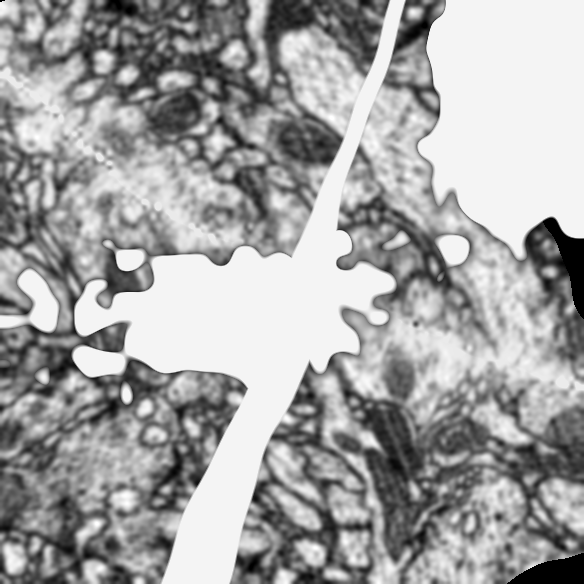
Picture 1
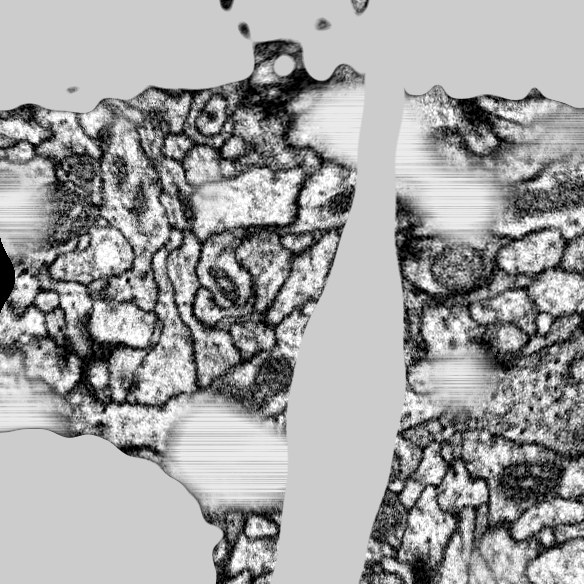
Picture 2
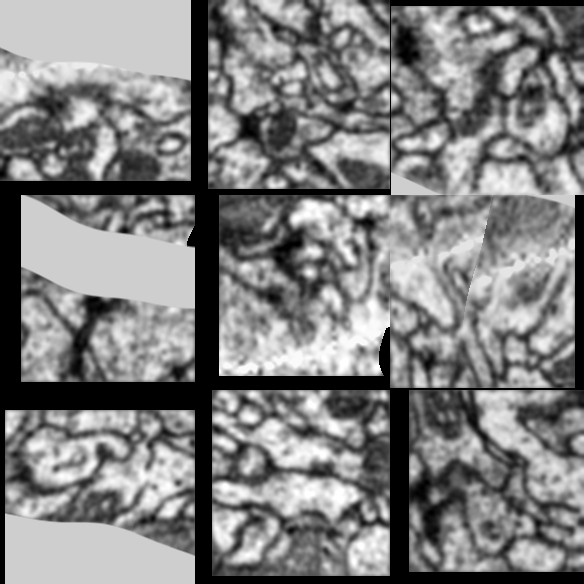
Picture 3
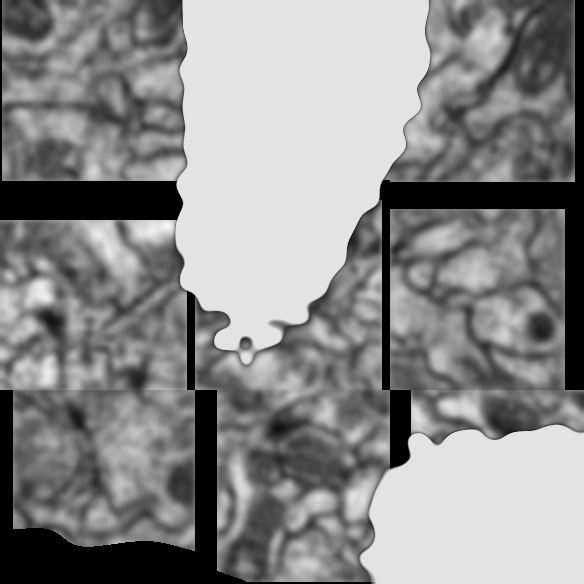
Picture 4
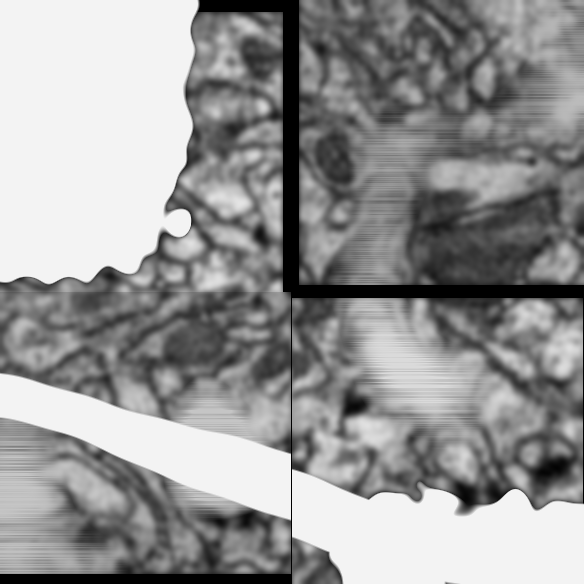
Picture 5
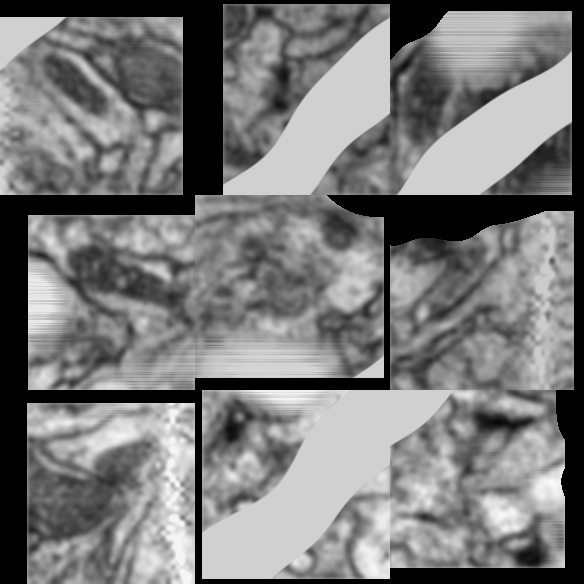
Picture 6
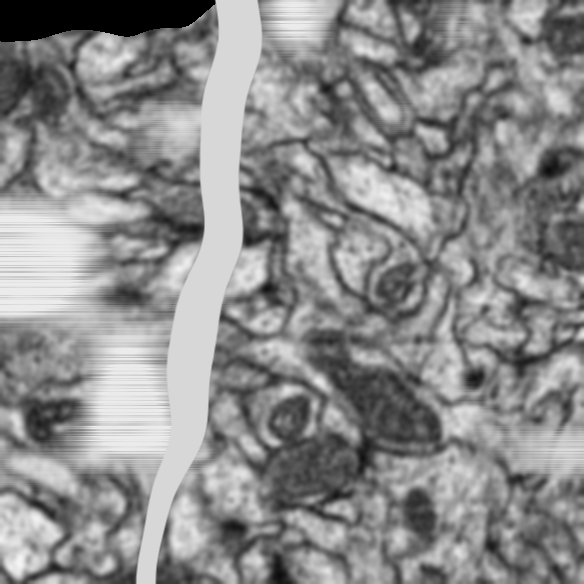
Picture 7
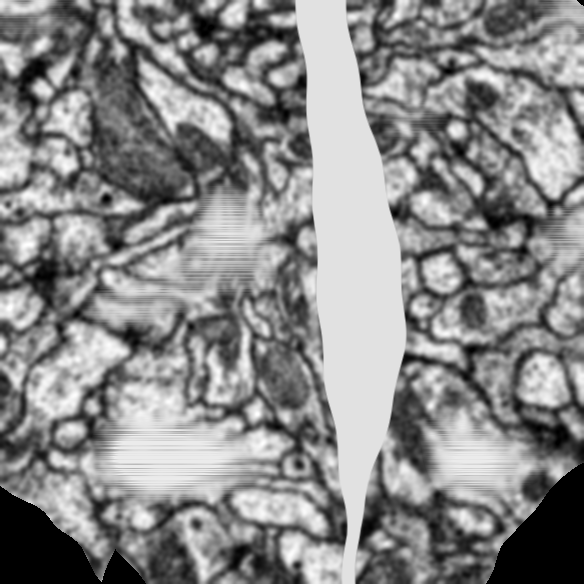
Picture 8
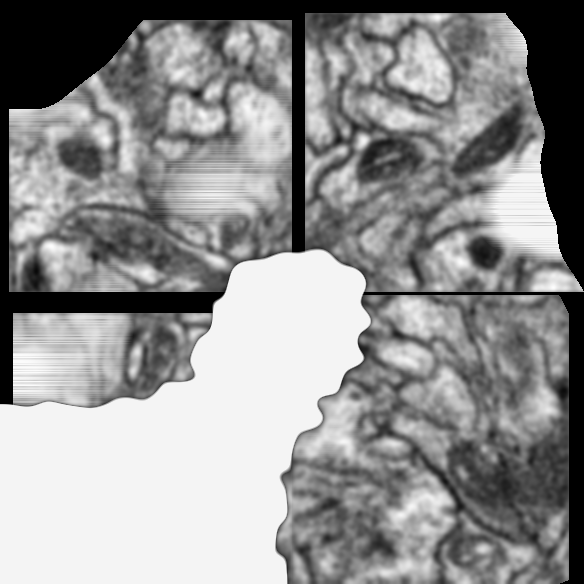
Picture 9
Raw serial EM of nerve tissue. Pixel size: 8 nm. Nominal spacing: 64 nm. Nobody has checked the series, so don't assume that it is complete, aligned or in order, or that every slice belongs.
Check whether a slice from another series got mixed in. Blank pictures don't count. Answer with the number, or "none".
1

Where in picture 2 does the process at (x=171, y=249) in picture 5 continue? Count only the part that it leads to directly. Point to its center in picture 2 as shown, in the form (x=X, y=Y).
(x=538, y=252)

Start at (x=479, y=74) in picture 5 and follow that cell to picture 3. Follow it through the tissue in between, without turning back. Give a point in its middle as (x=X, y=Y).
(x=249, y=416)

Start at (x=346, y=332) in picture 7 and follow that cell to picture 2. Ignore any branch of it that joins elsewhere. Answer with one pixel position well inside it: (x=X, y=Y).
(x=249, y=339)

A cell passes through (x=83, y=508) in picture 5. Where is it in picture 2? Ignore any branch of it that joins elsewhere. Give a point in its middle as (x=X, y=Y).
(x=554, y=513)

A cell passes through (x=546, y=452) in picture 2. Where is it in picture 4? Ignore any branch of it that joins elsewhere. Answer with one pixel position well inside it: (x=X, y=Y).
(x=502, y=419)

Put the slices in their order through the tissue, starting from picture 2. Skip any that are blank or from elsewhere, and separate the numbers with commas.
2, 7, 9, 4, 3, 6, 8, 5

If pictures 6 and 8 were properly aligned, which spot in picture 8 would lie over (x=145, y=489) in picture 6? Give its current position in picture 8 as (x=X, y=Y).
(x=208, y=200)

